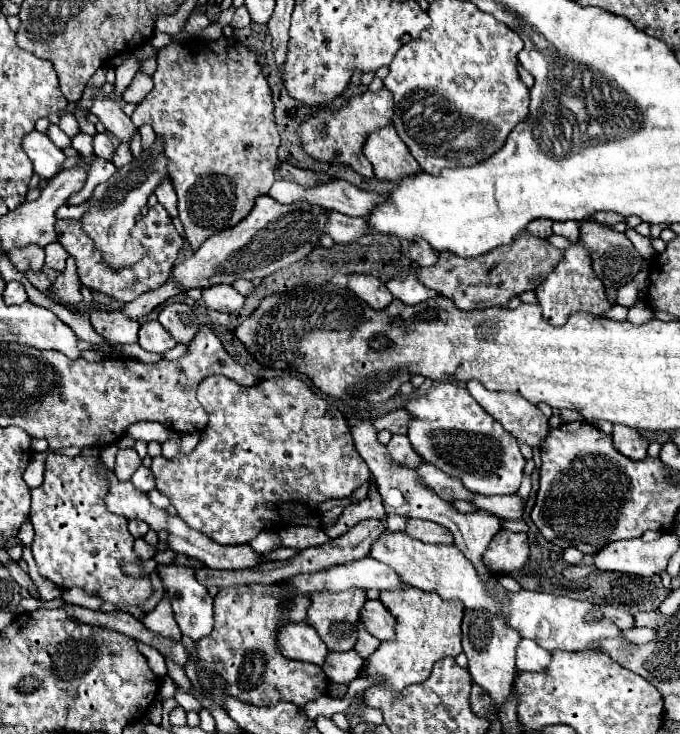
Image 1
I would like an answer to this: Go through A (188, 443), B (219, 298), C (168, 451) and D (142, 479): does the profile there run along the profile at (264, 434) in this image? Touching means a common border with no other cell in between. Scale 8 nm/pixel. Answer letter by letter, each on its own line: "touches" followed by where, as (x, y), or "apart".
A: touches (194, 448)
B: apart
C: touches (167, 457)
D: touches (153, 476)

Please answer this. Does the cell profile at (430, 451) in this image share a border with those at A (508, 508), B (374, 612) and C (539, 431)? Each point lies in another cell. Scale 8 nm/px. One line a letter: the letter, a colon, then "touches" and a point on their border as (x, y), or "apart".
A: touches (496, 494)
B: apart
C: touches (491, 415)

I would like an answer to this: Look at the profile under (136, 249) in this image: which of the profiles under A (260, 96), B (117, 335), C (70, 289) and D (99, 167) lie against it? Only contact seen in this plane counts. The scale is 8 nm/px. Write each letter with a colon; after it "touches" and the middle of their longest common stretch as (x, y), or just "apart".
A: touches (164, 155)
B: apart
C: apart
D: touches (99, 183)

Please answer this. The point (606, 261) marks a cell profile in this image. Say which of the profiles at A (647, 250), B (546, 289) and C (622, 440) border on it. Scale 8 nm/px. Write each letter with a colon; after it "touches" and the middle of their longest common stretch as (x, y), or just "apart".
A: touches (634, 247)
B: touches (591, 264)
C: apart

